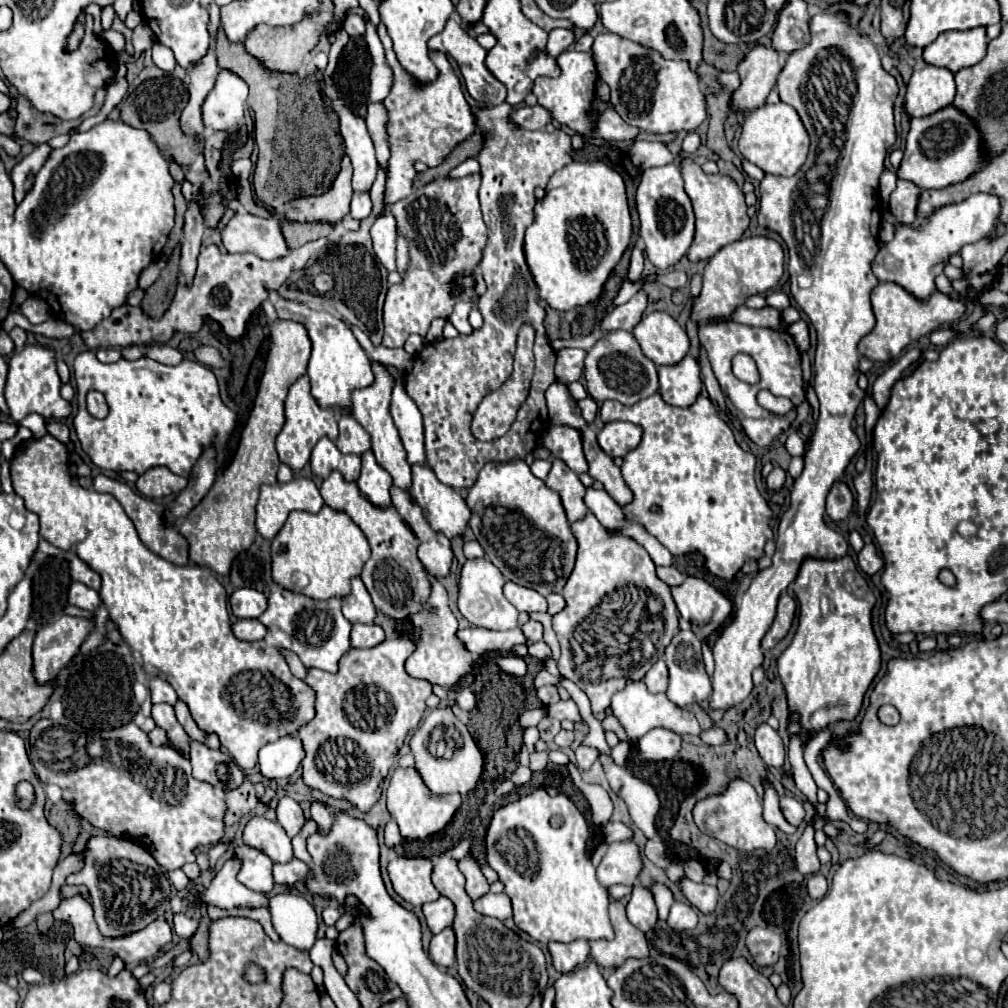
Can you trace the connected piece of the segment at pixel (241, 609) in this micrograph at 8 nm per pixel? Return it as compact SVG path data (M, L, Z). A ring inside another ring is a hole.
M236 589L230 595L230 609L238 619L256 619L266 609L266 595L256 589Z

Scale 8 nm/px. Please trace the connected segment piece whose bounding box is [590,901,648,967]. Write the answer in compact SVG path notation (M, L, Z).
M610 901L610 921L616 937L612 941L600 939L590 943L590 959L600 967L620 967L626 959L642 959L648 955L648 941L626 917L626 905Z

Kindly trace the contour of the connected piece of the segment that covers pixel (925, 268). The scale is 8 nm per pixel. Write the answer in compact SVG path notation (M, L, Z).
M976 193L960 203L944 205L928 215L918 227L896 223L894 239L882 247L872 261L872 271L882 283L896 283L906 289L914 299L928 301L936 291L936 277L948 265L952 255L958 255L960 249L968 243L976 243L988 237L1000 217L1000 197L990 193Z

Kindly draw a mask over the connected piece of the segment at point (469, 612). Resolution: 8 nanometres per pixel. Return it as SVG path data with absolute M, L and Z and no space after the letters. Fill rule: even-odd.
M466 559L460 569L460 583L458 583L458 609L460 613L476 627L504 631L514 629L518 625L518 609L504 597L502 587L506 579L502 571L490 559Z

